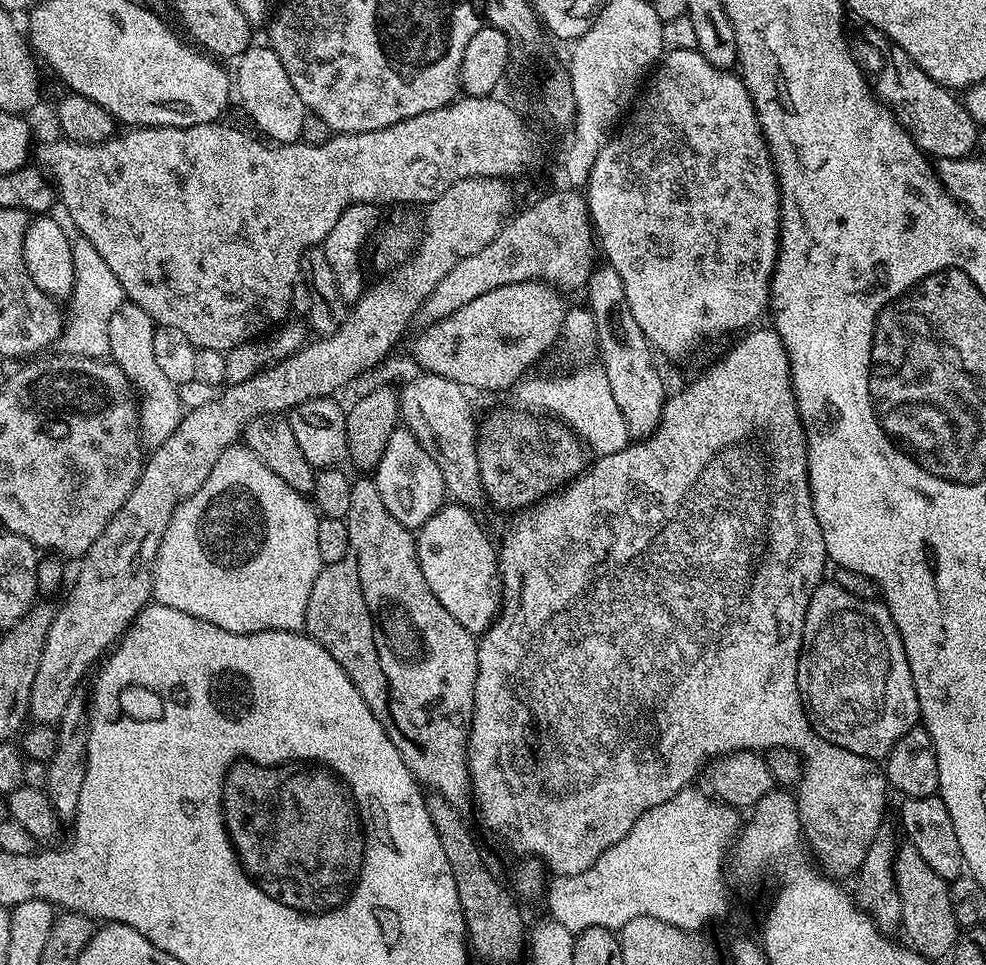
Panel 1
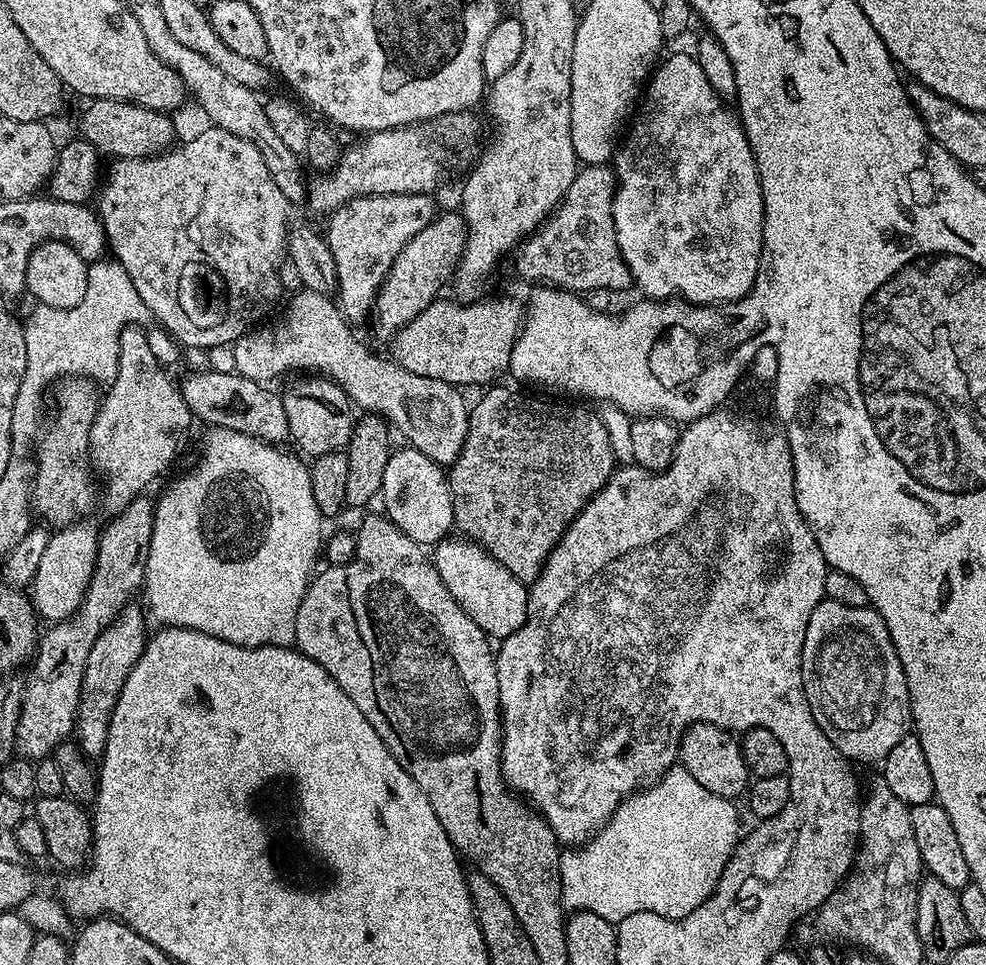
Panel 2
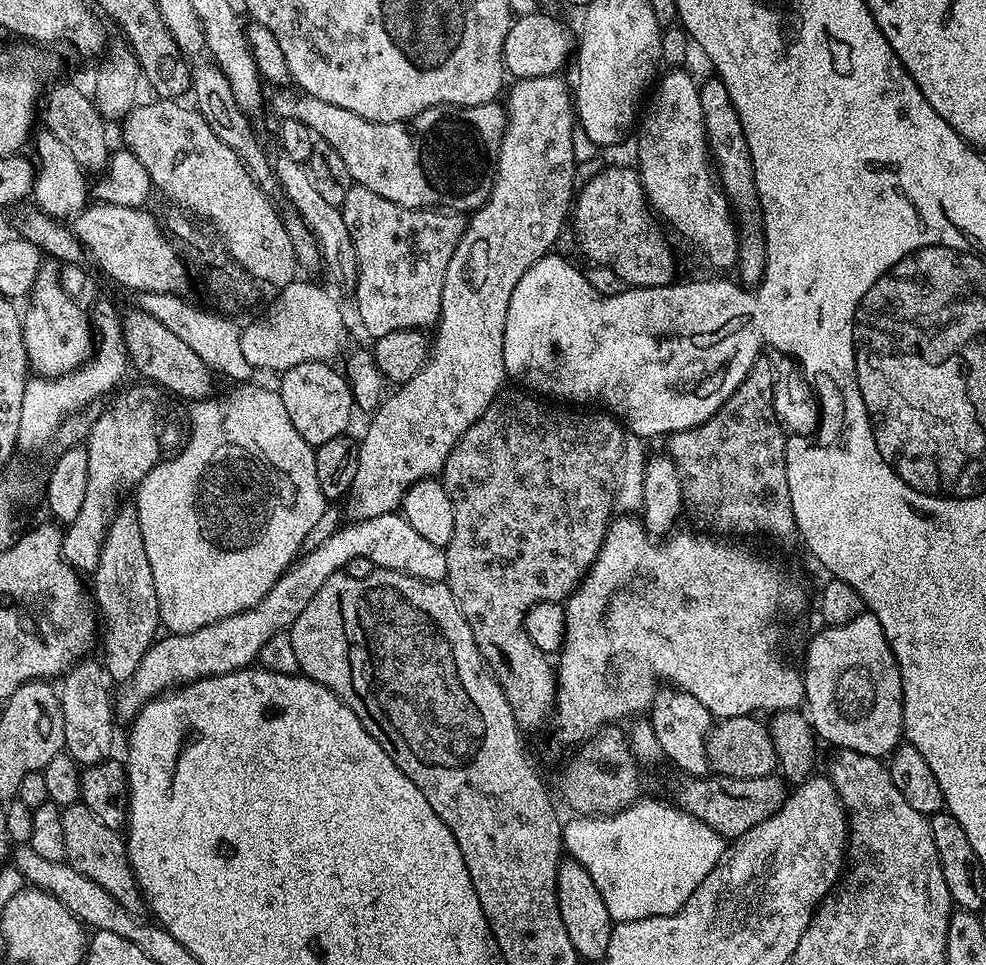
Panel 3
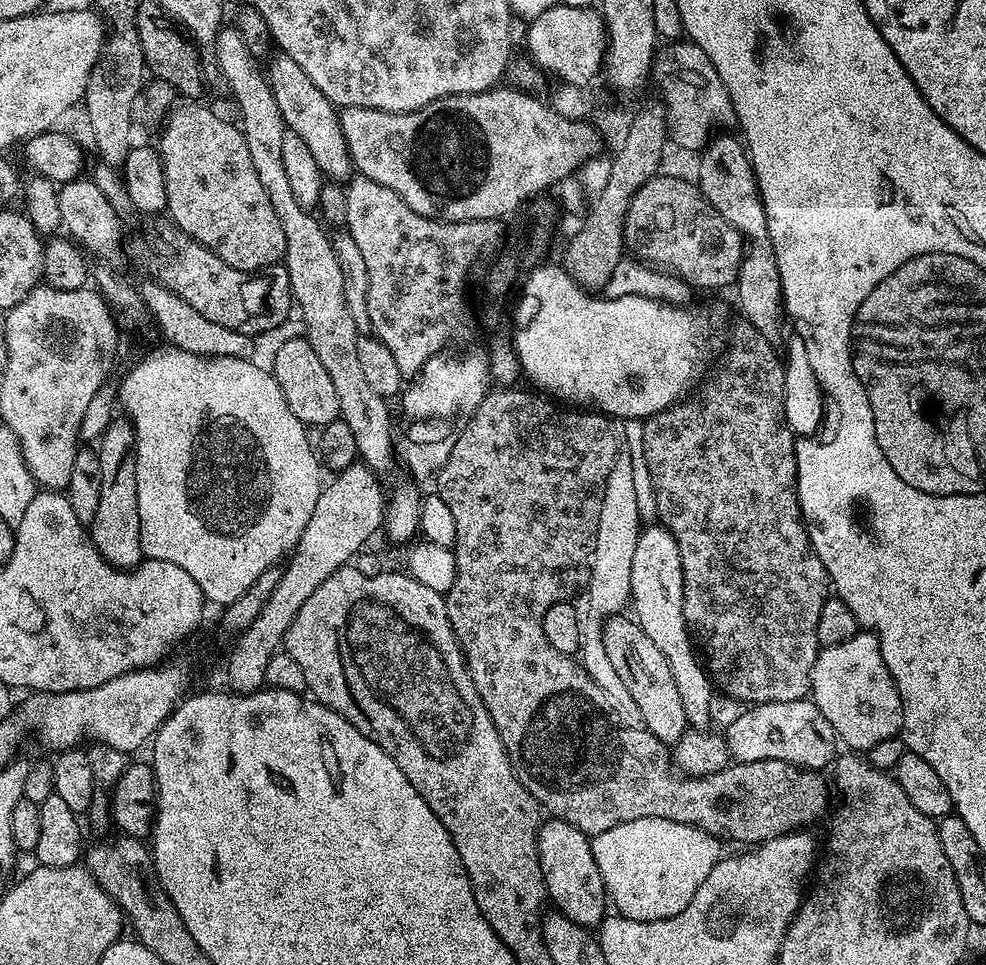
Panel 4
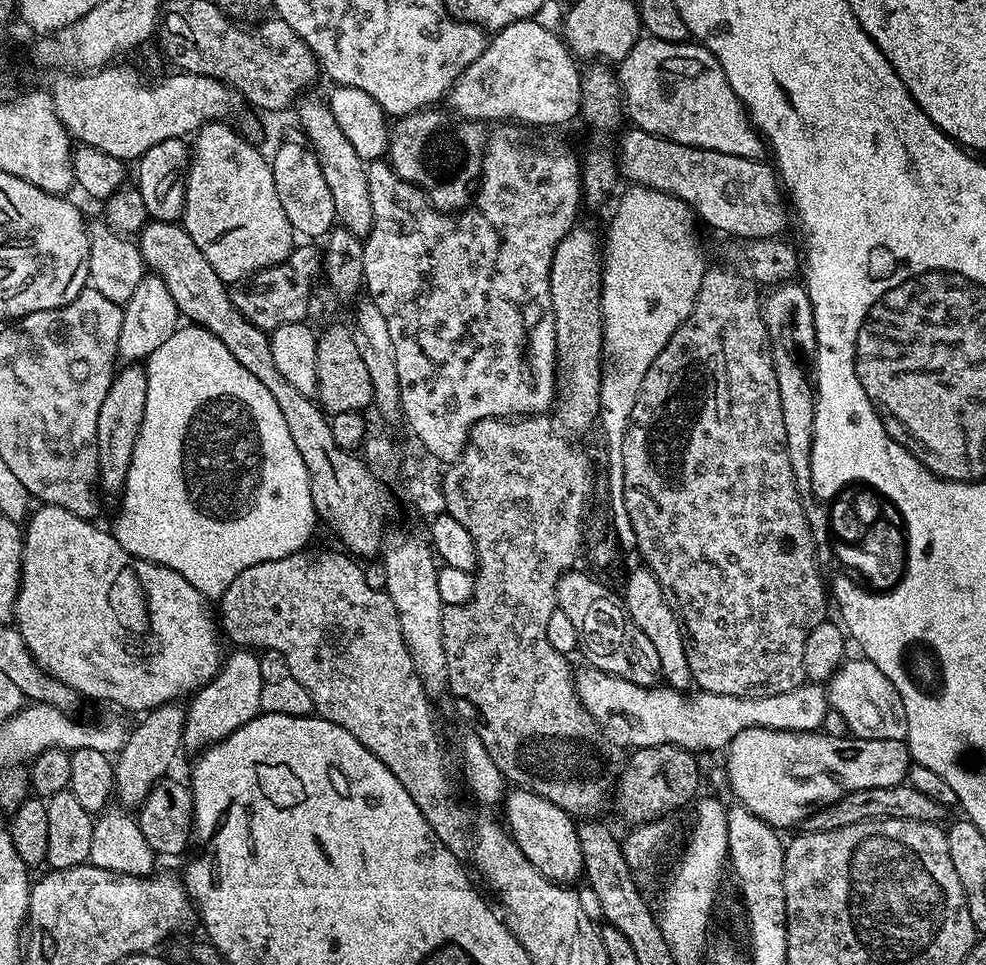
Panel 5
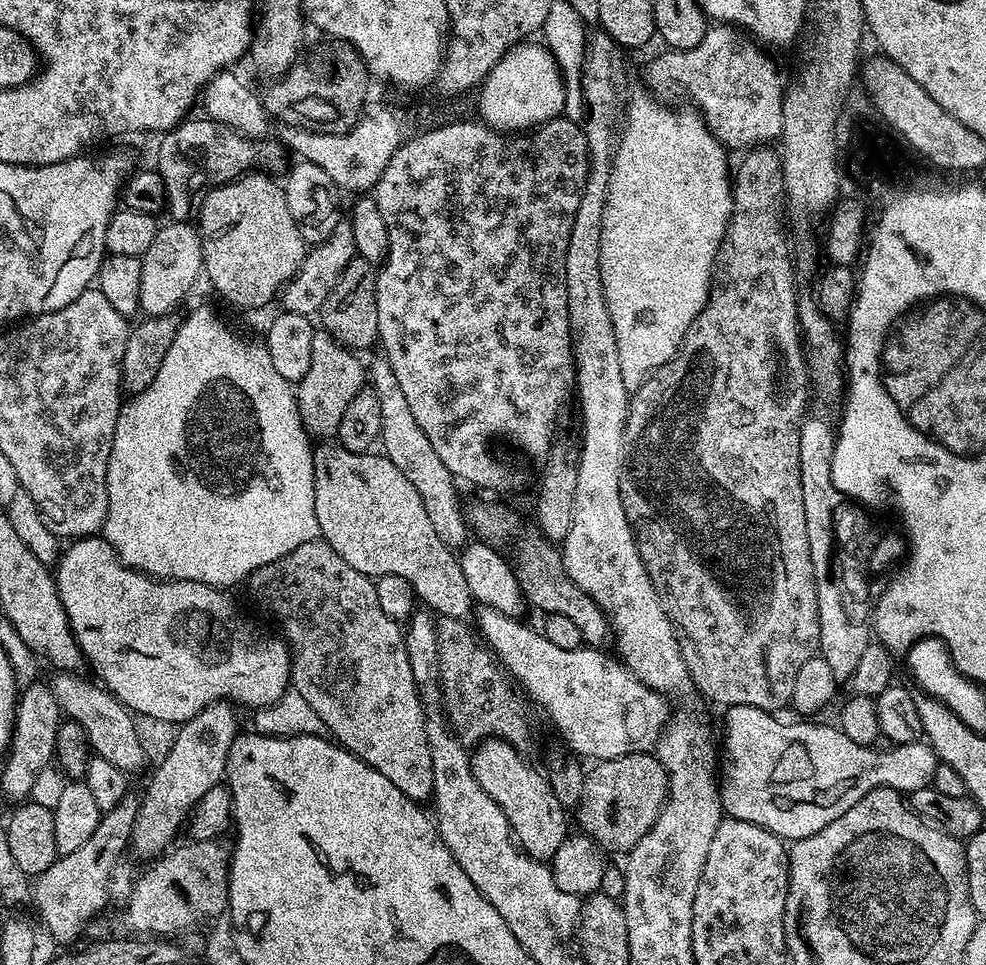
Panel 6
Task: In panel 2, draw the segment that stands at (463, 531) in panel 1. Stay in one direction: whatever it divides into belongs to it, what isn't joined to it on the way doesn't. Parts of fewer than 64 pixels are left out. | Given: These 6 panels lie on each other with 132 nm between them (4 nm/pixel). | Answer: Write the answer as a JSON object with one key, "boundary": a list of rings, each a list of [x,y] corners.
{"boundary":[[[445,538],[435,545],[434,563],[446,590],[466,610],[466,614],[489,637],[503,642],[510,634],[517,632],[528,617],[528,588],[525,581],[518,579],[506,566],[486,561],[484,549],[467,538]]]}

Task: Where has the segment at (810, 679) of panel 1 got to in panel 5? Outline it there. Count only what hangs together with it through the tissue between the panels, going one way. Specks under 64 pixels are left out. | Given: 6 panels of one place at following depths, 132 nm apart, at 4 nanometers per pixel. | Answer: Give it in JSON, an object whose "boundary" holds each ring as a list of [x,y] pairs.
{"boundary":[[[863,658],[845,659],[844,663],[836,669],[831,680],[827,681],[826,687],[831,711],[842,714],[842,718],[846,718],[846,726],[853,737],[907,741],[906,709],[902,706],[902,698],[898,698],[898,690],[894,686],[894,682],[890,682],[890,678],[886,678],[886,674],[882,674],[882,670],[878,670],[878,666],[874,666],[874,662]]]}

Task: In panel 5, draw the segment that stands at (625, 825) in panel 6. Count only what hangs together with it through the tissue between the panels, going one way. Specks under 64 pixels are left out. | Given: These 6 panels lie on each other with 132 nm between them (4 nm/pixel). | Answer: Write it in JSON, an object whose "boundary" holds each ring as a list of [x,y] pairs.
{"boundary":[[[663,744],[635,749],[629,756],[632,757],[625,768],[623,765],[614,789],[616,812],[628,826],[663,821],[667,812],[676,812],[697,799],[695,796],[700,788],[700,780],[702,784],[702,766],[700,770],[697,757],[687,748],[679,748],[676,744]]]}

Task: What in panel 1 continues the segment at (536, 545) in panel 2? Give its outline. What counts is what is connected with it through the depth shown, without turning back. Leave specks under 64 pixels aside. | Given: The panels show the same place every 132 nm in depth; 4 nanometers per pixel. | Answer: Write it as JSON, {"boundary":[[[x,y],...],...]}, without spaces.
{"boundary":[[[531,410],[515,411],[496,412],[485,420],[483,417],[478,428],[479,439],[474,444],[476,471],[480,474],[480,485],[484,488],[487,503],[497,504],[507,514],[515,514],[539,504],[545,496],[560,491],[565,484],[575,480],[586,468],[585,445],[568,425],[547,414],[537,414]]]}

